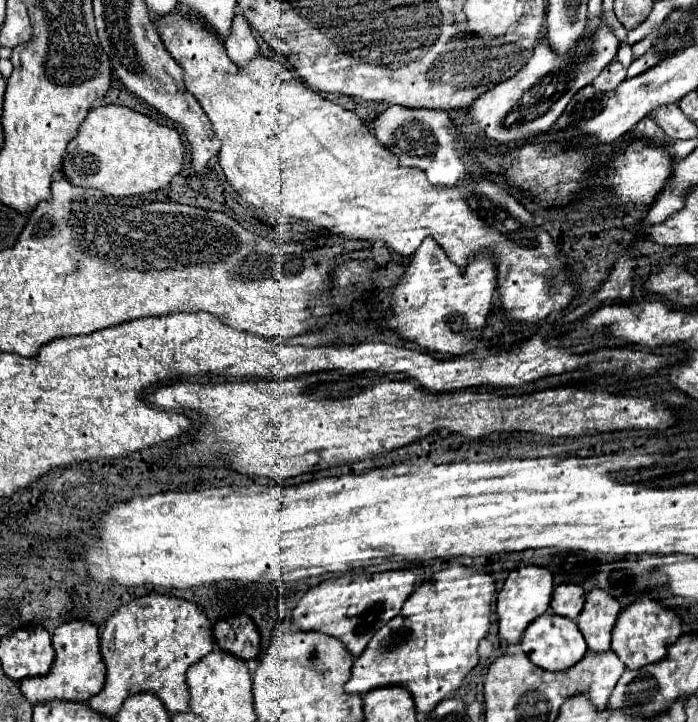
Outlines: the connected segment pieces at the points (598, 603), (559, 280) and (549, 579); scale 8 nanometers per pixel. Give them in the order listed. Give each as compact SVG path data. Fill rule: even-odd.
M591 590L581 614L575 618L591 652L607 652L621 606L603 590Z
M177 12L163 16L155 22L155 26L165 48L185 70L187 90L195 94L209 116L213 130L221 140L219 166L223 168L229 184L245 202L265 210L279 222L299 218L347 238L363 238L371 242L383 240L401 256L413 254L425 236L433 236L447 252L449 260L459 268L465 266L469 254L477 248L489 246L497 262L501 306L508 318L515 321L539 322L551 312L567 308L571 298L577 294L563 270L565 260L559 256L551 236L543 228L535 226L531 212L525 210L525 206L509 192L499 190L499 186L491 182L463 182L463 186L455 186L455 190L431 186L421 170L399 168L395 156L375 142L365 122L355 112L321 98L283 64L259 56L251 62L251 66L247 66L247 70L239 70L227 58L225 46L215 34L205 30L201 22L183 18L183 14Z
M523 564L519 568L515 568L505 584L503 590L497 596L497 626L499 626L499 638L505 640L507 644L517 644L523 636L523 632L527 630L527 626L539 618L541 614L545 614L549 610L549 602L551 602L551 594L553 594L553 576L549 570L533 566L533 564Z

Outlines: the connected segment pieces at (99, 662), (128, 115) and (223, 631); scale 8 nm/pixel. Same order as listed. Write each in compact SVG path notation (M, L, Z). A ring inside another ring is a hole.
M69 622L55 630L53 634L55 662L47 676L21 680L21 692L31 706L63 700L63 702L87 702L91 696L99 694L105 682L105 664L99 652L99 632L97 626L89 622Z
M107 104L93 108L77 136L67 144L63 174L75 186L97 188L117 198L137 196L167 188L173 176L183 170L183 158L185 146L177 130L161 126L131 108Z
M235 616L217 622L213 628L217 646L241 660L255 660L259 656L259 632L247 616Z

